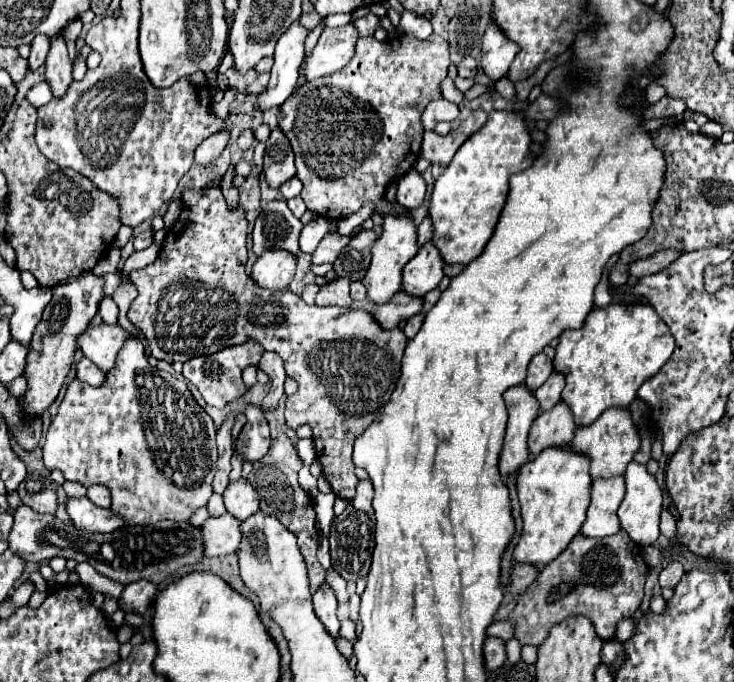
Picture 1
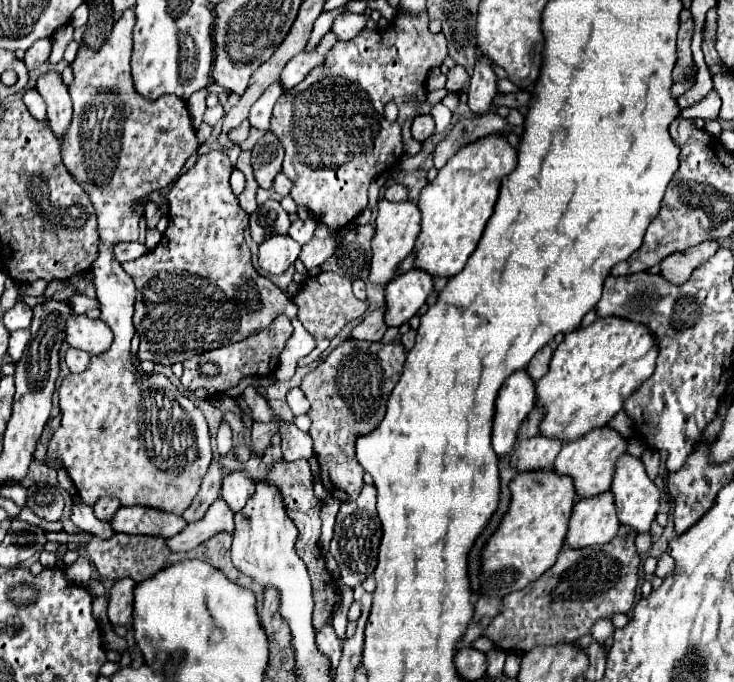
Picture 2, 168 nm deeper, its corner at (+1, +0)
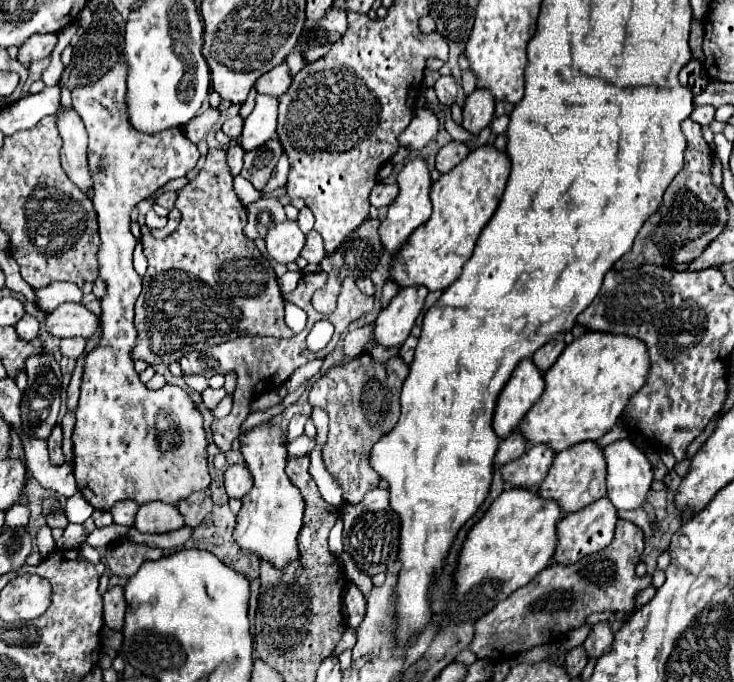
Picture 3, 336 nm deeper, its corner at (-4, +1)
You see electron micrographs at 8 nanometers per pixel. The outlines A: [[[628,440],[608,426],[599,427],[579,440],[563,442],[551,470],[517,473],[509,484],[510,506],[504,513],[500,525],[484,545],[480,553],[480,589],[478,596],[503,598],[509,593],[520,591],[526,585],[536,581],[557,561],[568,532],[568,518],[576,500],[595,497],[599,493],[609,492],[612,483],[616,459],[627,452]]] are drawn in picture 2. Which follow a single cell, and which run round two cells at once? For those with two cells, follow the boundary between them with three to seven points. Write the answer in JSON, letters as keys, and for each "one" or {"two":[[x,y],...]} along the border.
{"A":{"two":[[551,470],[558,474],[566,475],[571,479],[576,499]]}}

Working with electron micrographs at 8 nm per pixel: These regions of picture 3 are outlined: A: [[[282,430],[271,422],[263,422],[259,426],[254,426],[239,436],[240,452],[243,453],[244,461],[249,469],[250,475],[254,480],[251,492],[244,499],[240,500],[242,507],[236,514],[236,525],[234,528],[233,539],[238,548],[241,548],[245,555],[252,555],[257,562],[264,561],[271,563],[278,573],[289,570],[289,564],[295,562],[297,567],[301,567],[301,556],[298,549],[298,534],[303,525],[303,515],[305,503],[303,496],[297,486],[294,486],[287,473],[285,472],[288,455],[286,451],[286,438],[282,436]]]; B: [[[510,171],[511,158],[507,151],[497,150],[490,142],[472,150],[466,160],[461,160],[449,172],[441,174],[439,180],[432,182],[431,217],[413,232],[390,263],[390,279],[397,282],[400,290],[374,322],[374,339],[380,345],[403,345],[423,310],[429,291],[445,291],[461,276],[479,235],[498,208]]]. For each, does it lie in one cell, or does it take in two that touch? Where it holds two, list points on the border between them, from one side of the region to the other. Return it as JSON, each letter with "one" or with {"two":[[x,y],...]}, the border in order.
{"A":"one","B":{"two":[[400,287],[422,285],[430,290]]}}

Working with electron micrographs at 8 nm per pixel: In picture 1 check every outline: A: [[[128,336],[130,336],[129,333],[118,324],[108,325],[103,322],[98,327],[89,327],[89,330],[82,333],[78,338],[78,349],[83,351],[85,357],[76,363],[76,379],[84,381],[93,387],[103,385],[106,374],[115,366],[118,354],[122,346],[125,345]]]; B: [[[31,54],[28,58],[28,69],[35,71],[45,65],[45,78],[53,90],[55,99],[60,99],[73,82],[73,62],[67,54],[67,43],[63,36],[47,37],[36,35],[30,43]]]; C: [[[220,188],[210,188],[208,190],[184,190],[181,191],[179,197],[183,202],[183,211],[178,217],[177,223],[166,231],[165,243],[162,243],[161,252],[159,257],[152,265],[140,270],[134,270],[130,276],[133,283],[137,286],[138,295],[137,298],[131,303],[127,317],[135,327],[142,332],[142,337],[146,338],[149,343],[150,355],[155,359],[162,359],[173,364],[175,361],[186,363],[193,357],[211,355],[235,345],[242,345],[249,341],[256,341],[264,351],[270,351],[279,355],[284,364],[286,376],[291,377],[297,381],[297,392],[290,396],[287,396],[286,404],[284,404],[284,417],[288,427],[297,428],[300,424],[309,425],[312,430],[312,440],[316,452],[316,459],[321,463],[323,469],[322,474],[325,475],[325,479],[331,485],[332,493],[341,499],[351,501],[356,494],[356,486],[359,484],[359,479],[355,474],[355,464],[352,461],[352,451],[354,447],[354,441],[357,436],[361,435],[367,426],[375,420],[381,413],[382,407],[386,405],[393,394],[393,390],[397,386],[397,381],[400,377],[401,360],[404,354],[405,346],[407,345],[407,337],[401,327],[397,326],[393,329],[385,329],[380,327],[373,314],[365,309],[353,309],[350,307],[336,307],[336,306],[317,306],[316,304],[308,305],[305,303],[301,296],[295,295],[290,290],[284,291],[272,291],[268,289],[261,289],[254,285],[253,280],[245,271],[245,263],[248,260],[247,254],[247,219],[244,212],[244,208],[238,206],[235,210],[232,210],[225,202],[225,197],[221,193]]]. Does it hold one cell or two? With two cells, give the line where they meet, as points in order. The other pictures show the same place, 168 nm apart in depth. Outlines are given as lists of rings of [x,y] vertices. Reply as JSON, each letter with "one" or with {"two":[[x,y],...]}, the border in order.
{"A":{"two":[[85,357],[96,366],[106,373]]},"B":{"two":[[50,37],[48,50],[44,63]]},"C":"one"}

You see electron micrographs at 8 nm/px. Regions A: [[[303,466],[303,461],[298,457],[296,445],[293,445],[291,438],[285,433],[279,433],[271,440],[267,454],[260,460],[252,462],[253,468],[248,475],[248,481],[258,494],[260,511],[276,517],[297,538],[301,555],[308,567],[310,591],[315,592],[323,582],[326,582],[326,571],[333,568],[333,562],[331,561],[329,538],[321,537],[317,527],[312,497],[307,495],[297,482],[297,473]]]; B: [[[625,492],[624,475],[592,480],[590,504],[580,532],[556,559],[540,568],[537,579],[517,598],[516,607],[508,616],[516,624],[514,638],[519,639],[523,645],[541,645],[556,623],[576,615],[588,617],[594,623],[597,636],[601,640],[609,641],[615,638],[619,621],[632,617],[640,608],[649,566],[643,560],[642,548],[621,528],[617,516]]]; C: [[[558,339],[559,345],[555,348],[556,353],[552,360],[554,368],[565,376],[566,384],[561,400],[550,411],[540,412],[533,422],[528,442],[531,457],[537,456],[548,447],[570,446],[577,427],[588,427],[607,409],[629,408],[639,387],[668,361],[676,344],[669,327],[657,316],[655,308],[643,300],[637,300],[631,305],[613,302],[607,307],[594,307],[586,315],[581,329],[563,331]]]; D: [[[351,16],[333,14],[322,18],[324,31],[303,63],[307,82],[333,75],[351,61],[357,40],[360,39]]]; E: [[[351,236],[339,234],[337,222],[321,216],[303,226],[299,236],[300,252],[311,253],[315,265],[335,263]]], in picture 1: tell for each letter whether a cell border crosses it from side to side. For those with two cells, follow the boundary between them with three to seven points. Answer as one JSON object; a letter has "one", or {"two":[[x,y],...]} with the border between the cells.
{"A":{"two":[[321,537],[318,540],[315,554],[318,562],[326,570]]},"B":{"two":[[621,528],[613,534],[599,537],[586,536],[579,532]]},"C":{"two":[[561,399],[572,412],[573,420],[577,426]]},"D":{"two":[[352,22],[341,26],[326,26],[324,28]]},"E":{"two":[[337,232],[328,233],[318,243],[312,254]]}}

